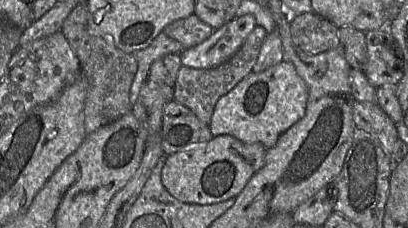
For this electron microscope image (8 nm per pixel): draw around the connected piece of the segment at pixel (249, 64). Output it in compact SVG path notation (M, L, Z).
M256 25L253 31L246 37L240 49L229 60L216 67L192 68L181 65L173 86L173 100L188 107L200 121L208 124L219 98L227 94L244 77L252 72L267 34L265 28Z

